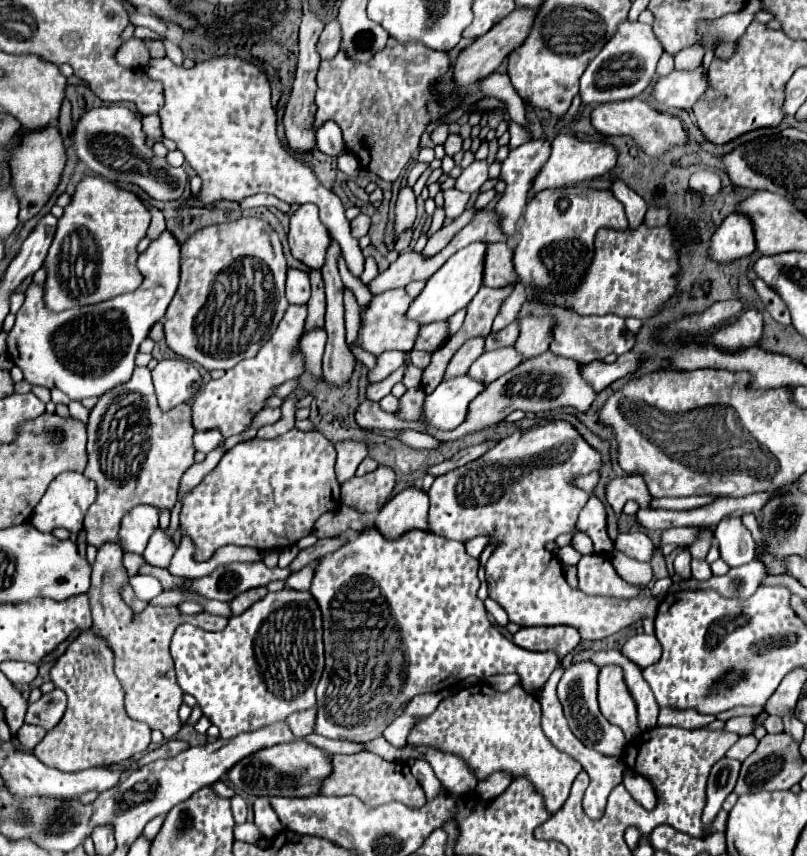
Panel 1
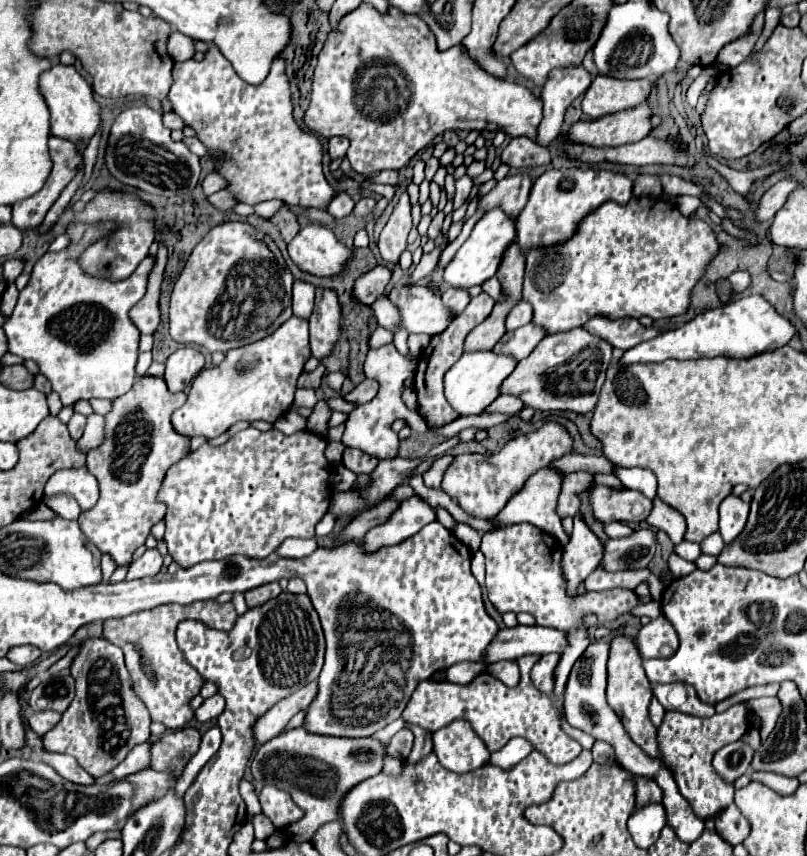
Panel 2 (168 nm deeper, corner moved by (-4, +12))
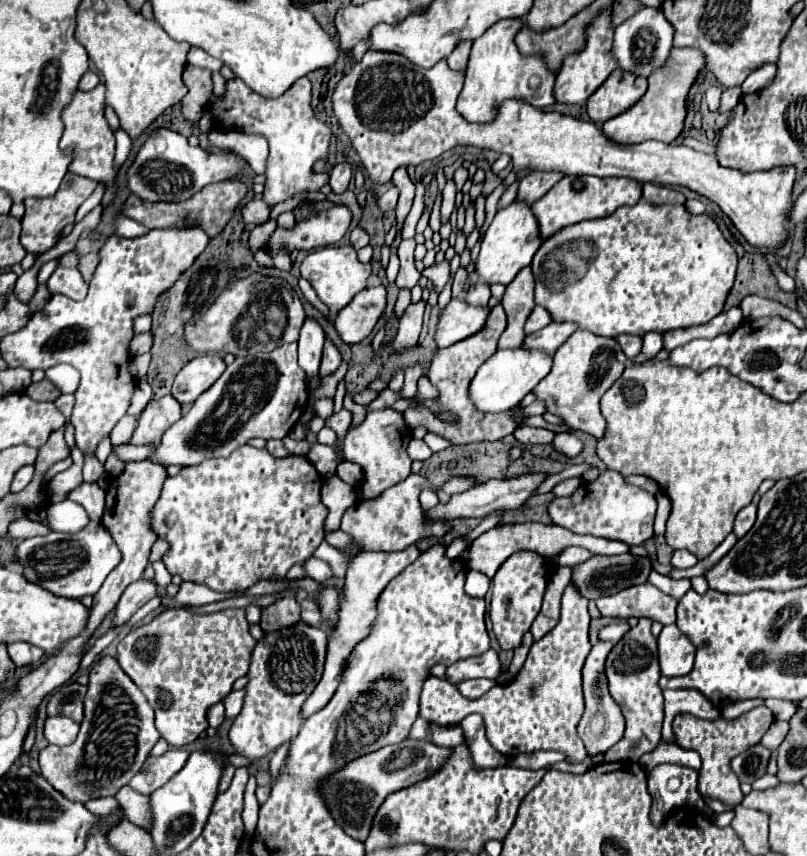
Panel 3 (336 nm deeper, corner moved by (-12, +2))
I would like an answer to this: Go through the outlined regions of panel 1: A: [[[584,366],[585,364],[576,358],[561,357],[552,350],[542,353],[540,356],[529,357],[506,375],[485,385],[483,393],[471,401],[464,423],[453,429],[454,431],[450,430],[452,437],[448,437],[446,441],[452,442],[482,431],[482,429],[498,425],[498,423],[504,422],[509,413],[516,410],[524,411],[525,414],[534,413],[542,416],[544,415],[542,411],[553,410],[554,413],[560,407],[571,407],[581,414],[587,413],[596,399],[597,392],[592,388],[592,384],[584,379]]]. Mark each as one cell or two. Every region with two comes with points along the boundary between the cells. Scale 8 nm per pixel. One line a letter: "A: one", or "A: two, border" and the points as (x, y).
A: one

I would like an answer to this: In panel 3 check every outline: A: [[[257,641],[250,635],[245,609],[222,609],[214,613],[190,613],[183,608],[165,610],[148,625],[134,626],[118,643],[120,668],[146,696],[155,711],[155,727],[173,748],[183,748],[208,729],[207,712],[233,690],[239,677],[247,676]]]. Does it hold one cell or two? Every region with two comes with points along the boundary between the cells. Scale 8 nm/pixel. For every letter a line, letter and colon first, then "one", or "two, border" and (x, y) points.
A: one

